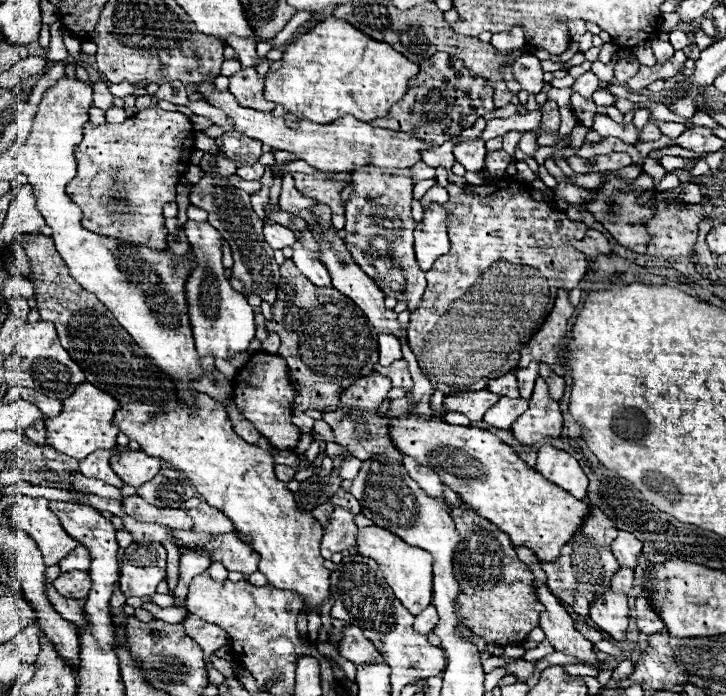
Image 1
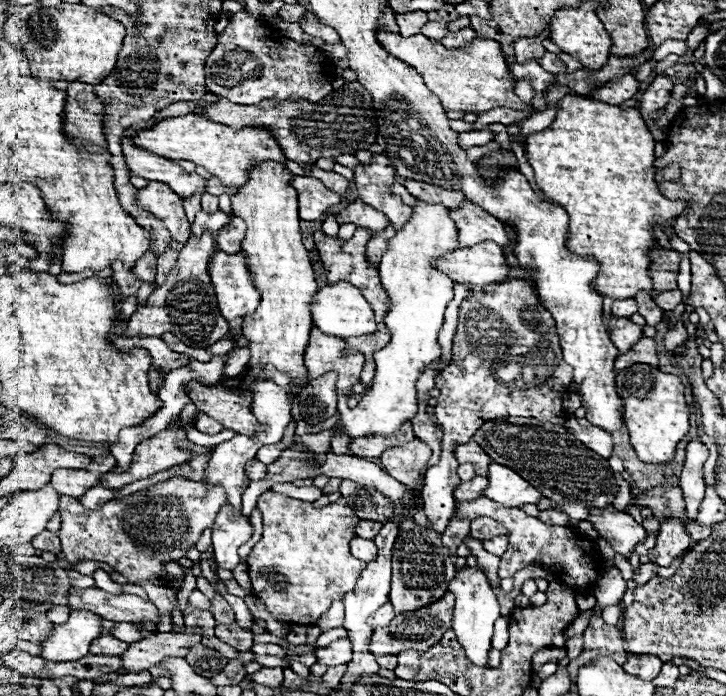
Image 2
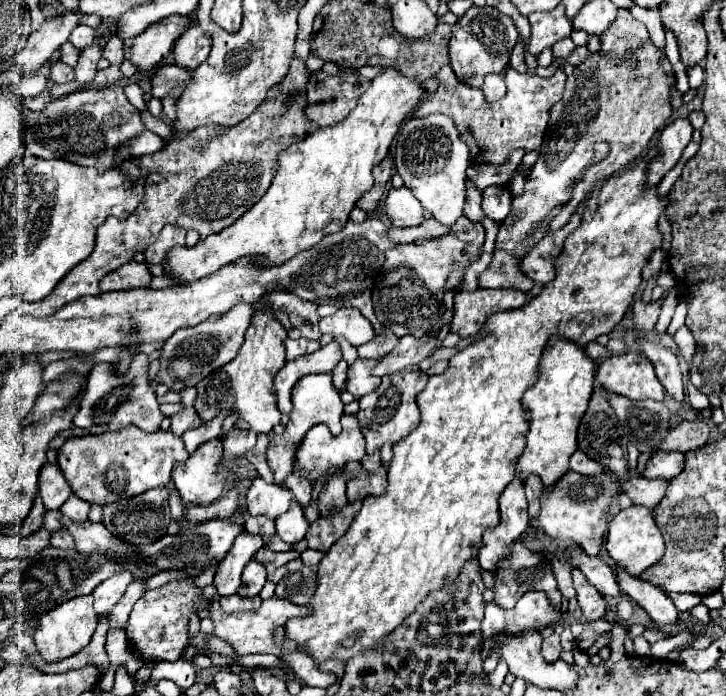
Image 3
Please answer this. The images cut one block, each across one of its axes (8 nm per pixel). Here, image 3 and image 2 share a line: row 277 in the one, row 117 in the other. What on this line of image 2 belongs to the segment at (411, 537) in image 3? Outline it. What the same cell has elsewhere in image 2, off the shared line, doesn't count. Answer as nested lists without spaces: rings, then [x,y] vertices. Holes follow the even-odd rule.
[[[564,96],[558,102],[558,112],[548,130],[526,136],[526,158],[534,168],[538,188],[566,208],[570,216],[568,248],[580,256],[594,256],[600,262],[600,274],[594,288],[614,300],[634,298],[640,290],[652,290],[652,278],[648,276],[650,256],[648,252],[658,246],[654,226],[680,216],[688,202],[668,200],[662,196],[658,182],[654,180],[654,138],[646,128],[636,108],[610,108],[600,100]]]

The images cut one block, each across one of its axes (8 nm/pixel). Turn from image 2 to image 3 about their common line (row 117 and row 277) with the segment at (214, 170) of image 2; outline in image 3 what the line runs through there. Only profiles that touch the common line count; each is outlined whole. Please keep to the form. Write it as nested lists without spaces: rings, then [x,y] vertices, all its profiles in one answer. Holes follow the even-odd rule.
[[[392,66],[384,68],[370,82],[370,88],[364,92],[364,96],[360,96],[358,106],[340,124],[334,124],[328,128],[316,128],[302,142],[290,144],[284,152],[280,152],[278,170],[276,170],[276,176],[274,176],[268,192],[240,220],[236,220],[236,224],[224,228],[218,234],[208,236],[206,240],[200,240],[192,248],[188,248],[188,246],[172,248],[168,252],[168,260],[166,260],[168,274],[174,274],[176,278],[180,278],[180,282],[192,282],[192,280],[214,274],[224,264],[230,264],[236,258],[242,258],[246,254],[262,254],[268,258],[268,264],[282,264],[284,260],[292,258],[294,254],[302,252],[304,248],[310,248],[324,236],[338,232],[346,224],[350,210],[354,208],[358,198],[374,186],[372,168],[386,158],[388,148],[390,148],[402,120],[414,110],[414,106],[418,106],[424,92],[426,90],[420,82],[404,76],[402,72],[398,72],[398,68],[392,68]]]

